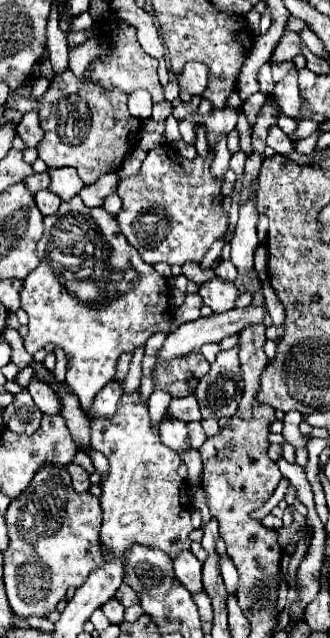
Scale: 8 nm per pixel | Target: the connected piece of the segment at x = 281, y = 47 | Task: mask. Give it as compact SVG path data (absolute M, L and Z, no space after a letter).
M283 33L279 45L275 47L273 55L271 55L271 63L283 63L283 61L291 61L295 55L299 55L299 43L301 43L301 37L299 33Z

